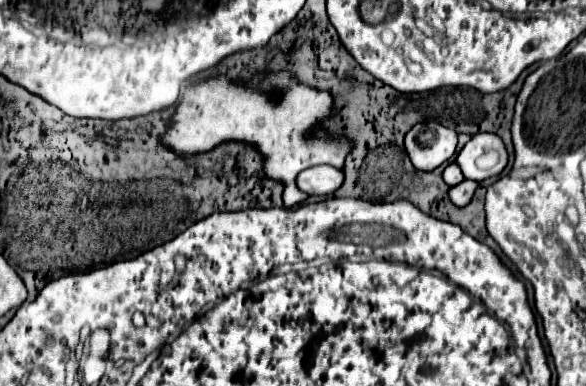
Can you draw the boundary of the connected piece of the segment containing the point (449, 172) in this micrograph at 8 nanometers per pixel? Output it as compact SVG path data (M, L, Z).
M450 163L450 165L444 169L442 177L444 177L444 181L446 181L450 187L454 187L454 185L458 185L458 183L464 181L464 175L462 175L462 171L460 171L460 167L458 167L456 163Z

